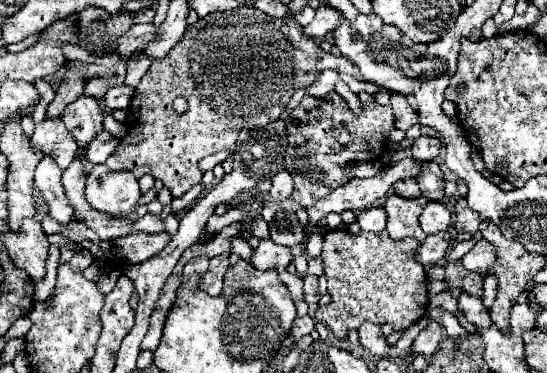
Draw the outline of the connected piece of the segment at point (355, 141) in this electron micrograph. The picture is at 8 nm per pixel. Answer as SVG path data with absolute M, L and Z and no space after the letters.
M336 91L326 97L304 95L302 103L286 119L288 147L284 151L284 169L294 179L292 199L304 209L310 209L318 199L346 185L350 177L346 177L344 169L360 161L378 161L388 145L388 133L396 129L394 123L396 117L390 105L362 105L362 113L354 115Z

